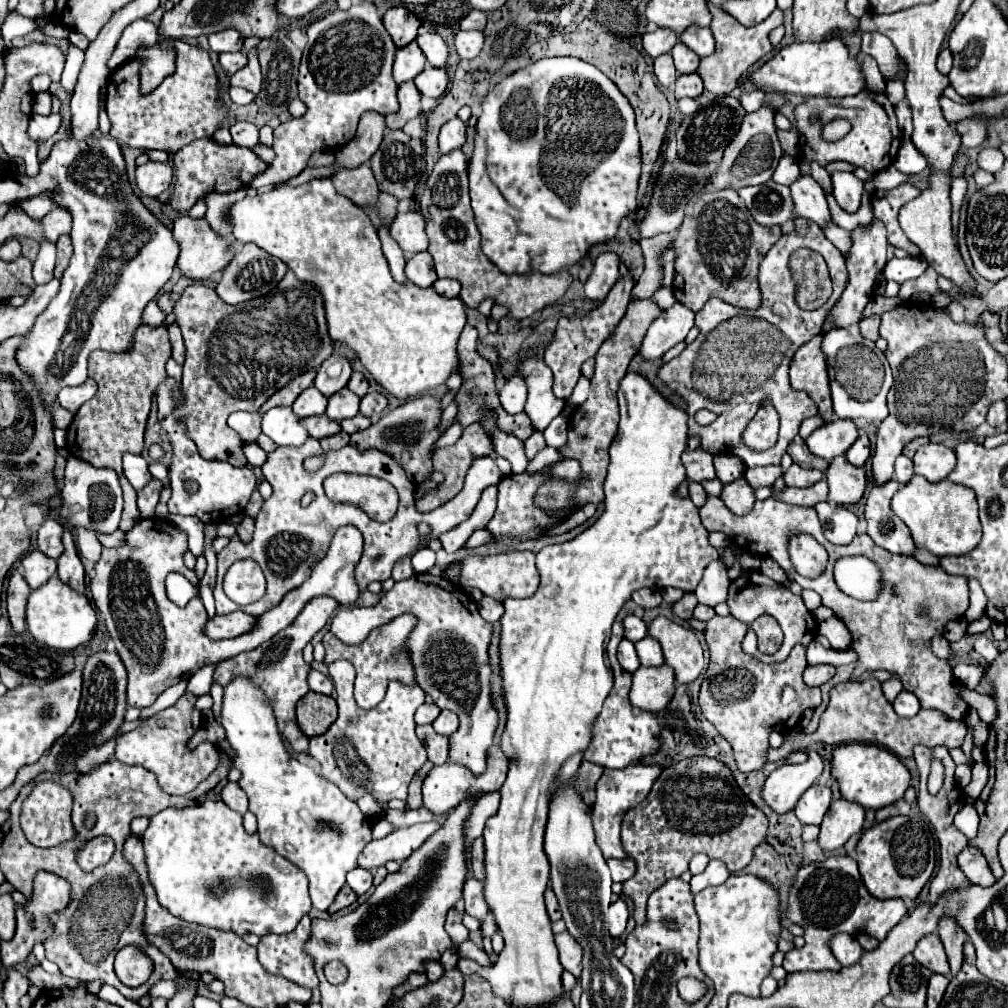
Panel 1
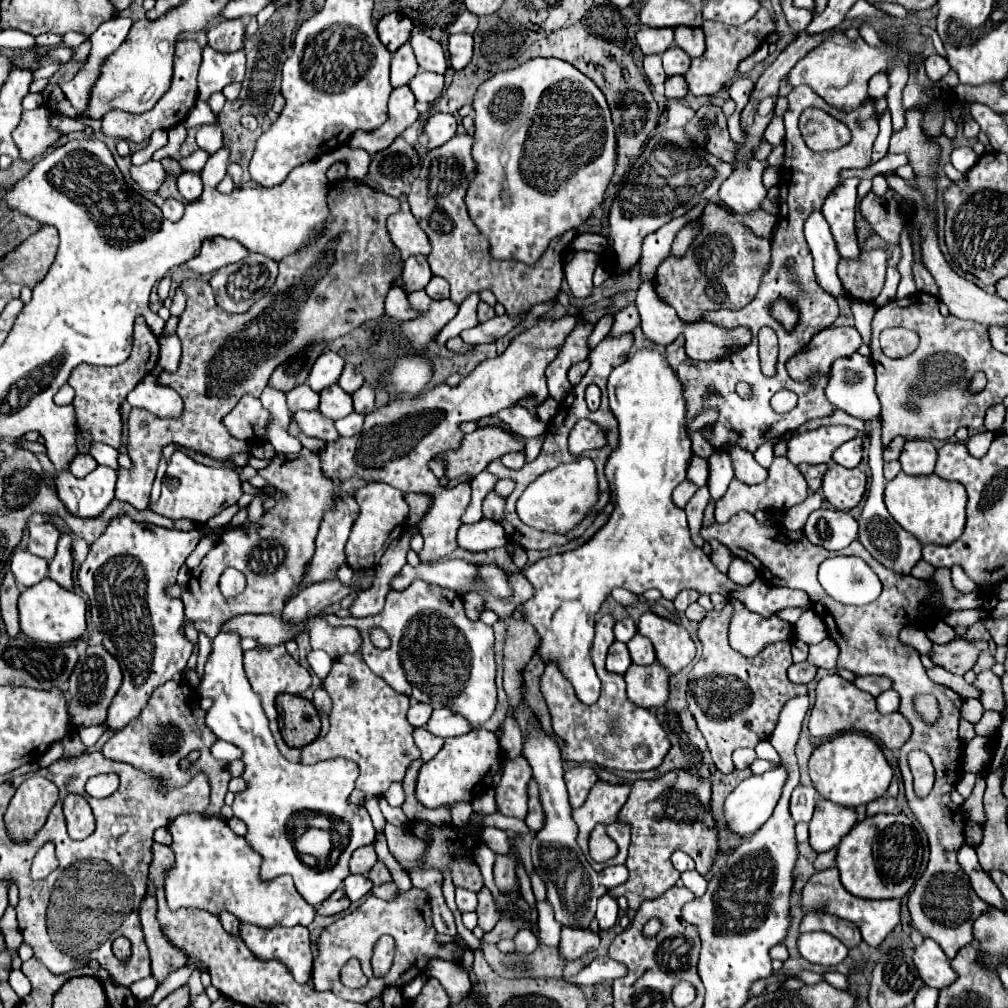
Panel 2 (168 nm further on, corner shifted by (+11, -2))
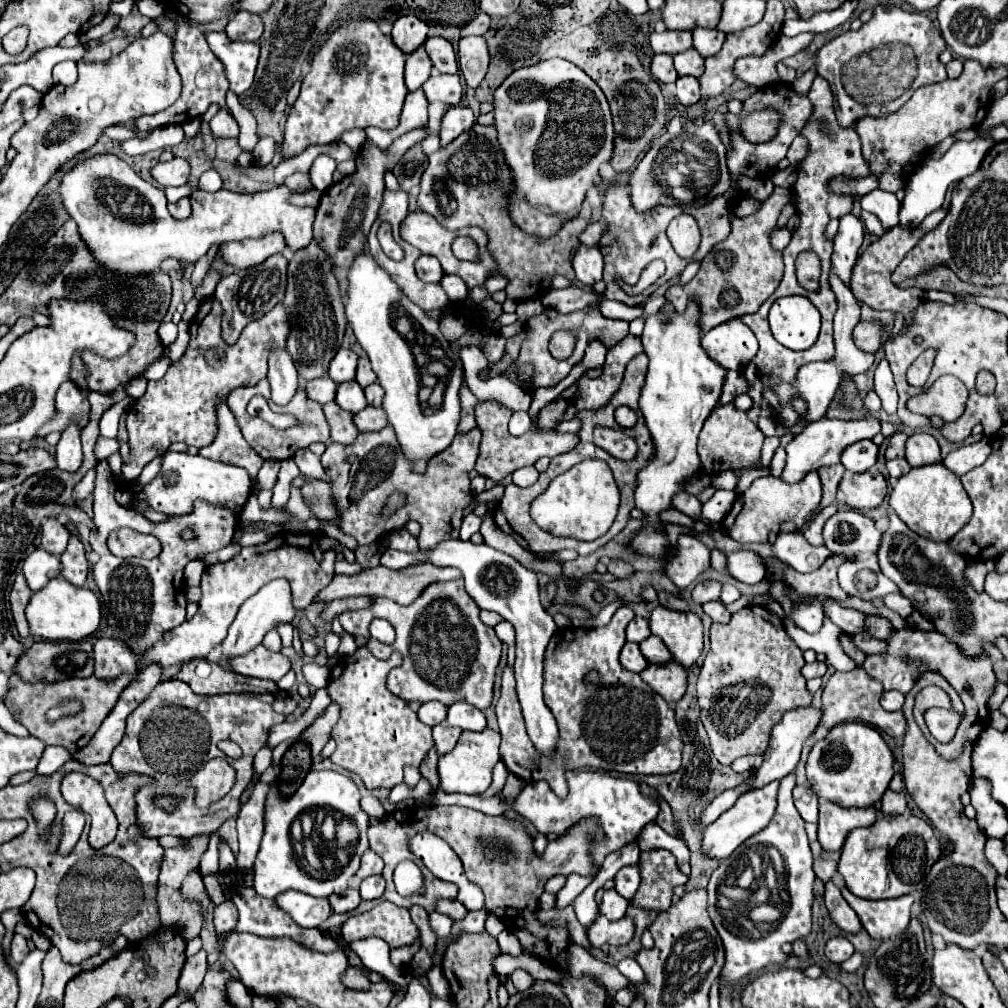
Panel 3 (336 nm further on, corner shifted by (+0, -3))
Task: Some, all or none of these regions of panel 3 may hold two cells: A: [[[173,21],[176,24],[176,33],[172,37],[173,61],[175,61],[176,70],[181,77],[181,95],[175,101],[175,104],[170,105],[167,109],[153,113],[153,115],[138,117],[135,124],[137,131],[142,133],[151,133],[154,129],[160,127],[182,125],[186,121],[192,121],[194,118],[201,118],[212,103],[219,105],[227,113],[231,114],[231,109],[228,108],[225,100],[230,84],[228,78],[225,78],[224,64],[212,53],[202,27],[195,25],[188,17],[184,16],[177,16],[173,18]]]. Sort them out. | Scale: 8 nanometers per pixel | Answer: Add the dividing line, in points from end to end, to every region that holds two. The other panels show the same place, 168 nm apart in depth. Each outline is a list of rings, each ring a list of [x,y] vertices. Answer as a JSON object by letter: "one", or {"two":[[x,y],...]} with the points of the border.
{"A":"one"}

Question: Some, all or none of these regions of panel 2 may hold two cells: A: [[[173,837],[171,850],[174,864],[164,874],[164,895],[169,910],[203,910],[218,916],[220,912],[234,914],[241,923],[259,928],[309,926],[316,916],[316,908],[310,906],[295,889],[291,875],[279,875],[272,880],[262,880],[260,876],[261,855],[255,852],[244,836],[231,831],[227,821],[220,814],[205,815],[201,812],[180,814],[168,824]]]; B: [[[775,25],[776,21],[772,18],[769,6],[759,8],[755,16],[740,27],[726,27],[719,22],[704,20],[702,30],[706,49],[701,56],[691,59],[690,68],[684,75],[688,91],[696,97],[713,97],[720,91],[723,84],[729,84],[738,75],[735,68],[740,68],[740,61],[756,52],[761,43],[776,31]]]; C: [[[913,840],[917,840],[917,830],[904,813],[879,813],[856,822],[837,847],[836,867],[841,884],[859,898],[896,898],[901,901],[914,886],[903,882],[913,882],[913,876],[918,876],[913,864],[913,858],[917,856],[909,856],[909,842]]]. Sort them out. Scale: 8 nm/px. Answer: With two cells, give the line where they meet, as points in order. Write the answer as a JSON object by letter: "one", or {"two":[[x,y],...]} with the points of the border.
{"A":"one","B":"one","C":"one"}

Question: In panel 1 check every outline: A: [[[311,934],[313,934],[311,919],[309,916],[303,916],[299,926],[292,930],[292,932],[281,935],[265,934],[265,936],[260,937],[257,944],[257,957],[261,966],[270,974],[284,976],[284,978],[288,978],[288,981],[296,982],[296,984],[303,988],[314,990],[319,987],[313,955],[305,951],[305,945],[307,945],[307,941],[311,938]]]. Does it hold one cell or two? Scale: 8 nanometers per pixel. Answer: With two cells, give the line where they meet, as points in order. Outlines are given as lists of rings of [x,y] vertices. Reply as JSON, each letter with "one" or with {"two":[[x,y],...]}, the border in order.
{"A":"one"}

